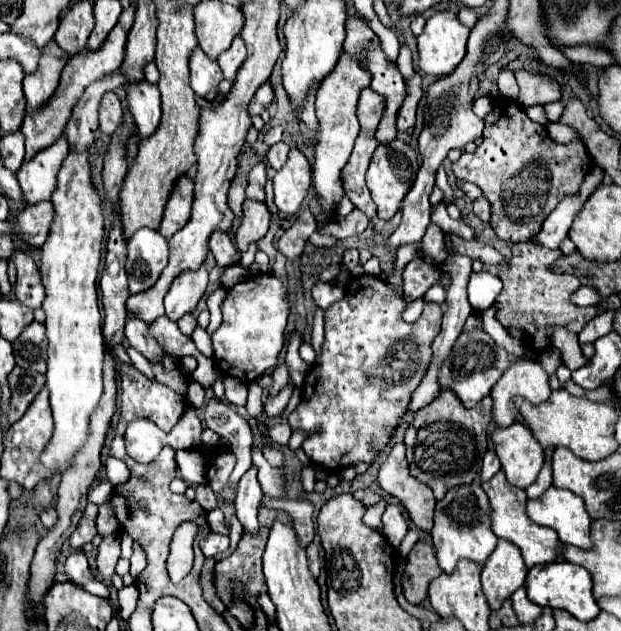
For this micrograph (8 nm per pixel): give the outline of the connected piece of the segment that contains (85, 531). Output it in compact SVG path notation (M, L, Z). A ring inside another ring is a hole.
M88 503L76 531L70 535L70 547L80 549L84 543L90 543L94 539L94 535L96 535L96 515L98 515L98 505Z

